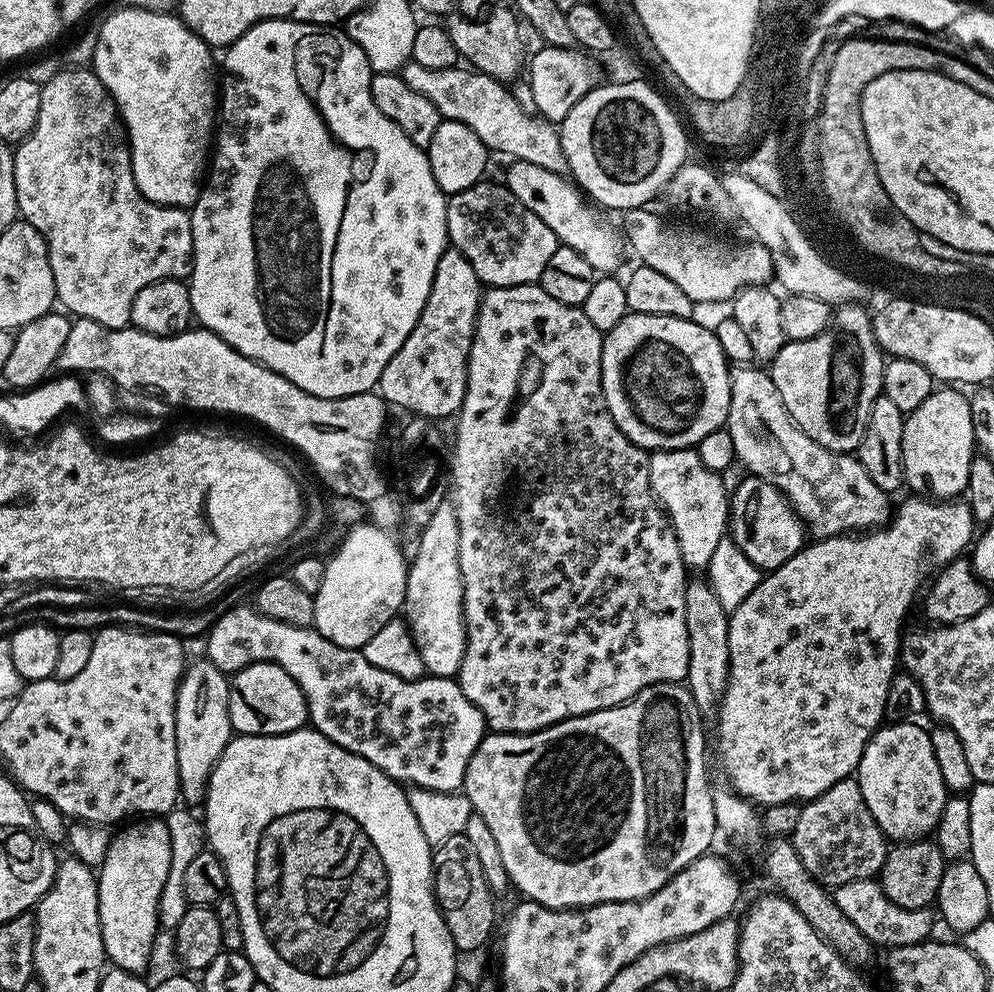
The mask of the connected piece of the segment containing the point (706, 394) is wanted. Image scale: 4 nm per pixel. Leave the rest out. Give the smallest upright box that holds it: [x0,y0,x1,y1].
[600,312,732,452]

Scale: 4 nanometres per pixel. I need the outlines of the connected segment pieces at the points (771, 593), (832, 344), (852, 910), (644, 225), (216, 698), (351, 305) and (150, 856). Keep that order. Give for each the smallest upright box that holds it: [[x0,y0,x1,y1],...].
[[716,494,978,806],[770,303,886,454],[834,879,934,950],[623,207,773,305],[174,658,234,805],[187,20,450,398],[98,818,172,974]]

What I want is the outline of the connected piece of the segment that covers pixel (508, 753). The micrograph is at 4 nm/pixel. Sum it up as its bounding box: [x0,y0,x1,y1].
[463,683,718,908]

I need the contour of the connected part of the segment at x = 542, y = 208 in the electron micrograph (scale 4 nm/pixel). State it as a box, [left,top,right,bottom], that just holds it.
[502,159,626,274]

